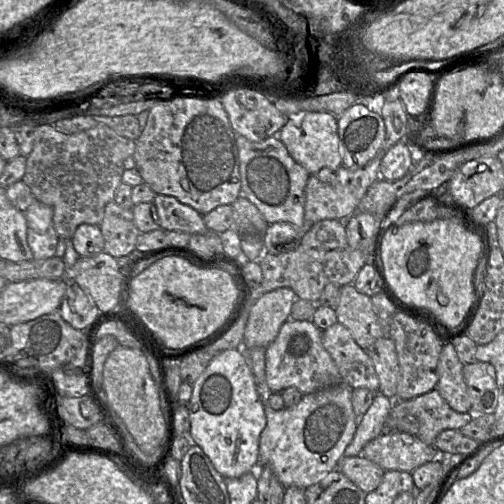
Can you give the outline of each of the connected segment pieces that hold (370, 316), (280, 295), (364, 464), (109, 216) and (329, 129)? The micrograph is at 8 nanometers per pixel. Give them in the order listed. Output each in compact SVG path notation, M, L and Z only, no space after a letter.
M353 284L341 286L335 312L338 322L350 331L356 343L366 351L378 338L387 335L371 297L360 293Z
M286 287L275 289L260 297L250 310L242 351L271 344L282 325L289 320L291 307L297 299L296 293Z
M361 455L343 456L336 469L366 493L374 491L380 485L385 473L384 469Z
M109 202L99 225L104 238L104 252L114 258L132 255L140 232L134 224L132 209Z
M309 112L298 116L295 124L288 122L278 134L290 156L310 175L316 175L322 168L337 170L342 165L338 117L329 112Z

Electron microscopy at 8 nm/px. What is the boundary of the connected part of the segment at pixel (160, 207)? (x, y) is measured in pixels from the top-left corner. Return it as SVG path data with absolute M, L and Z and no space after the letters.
M156 195L153 204L160 229L164 231L182 231L189 235L205 234L209 231L203 216L172 196Z

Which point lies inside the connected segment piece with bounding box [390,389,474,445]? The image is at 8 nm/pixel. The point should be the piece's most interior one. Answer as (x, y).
(434, 414)

